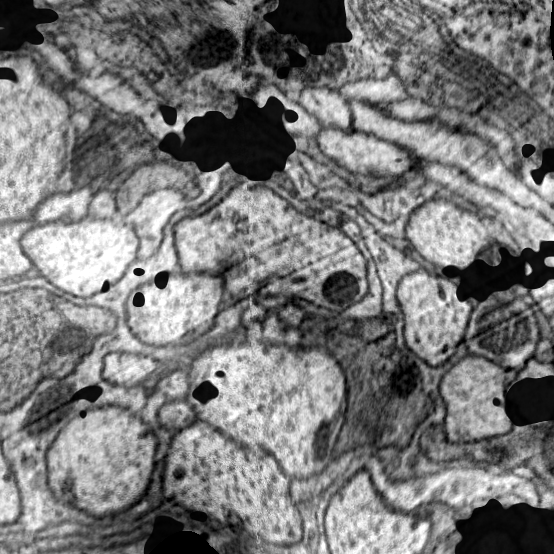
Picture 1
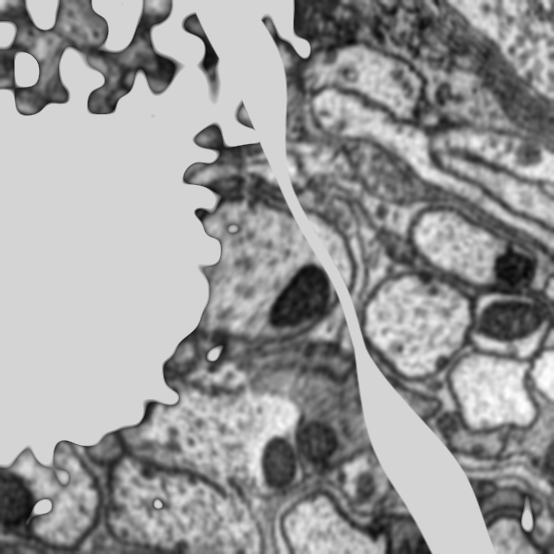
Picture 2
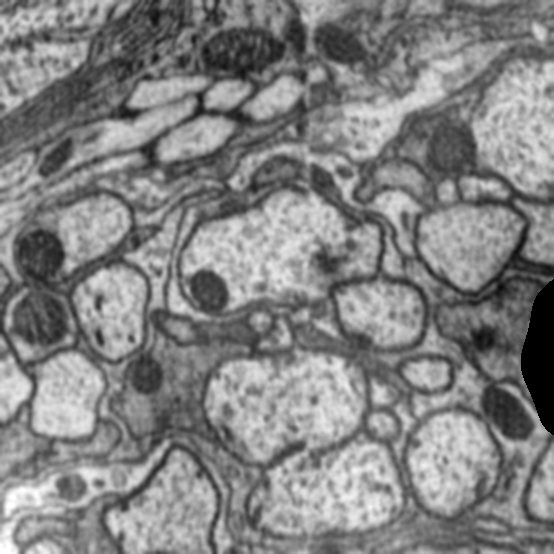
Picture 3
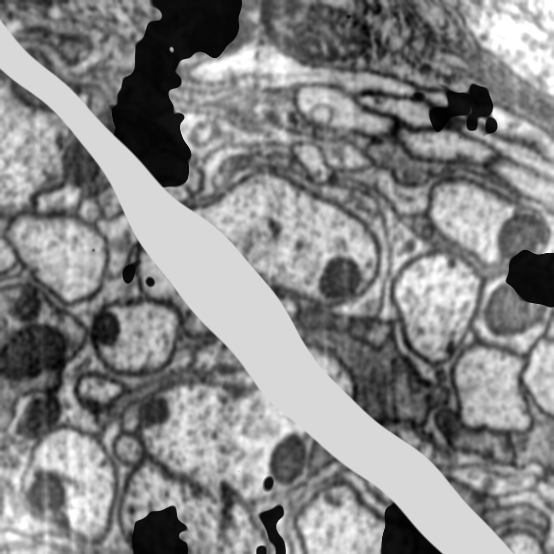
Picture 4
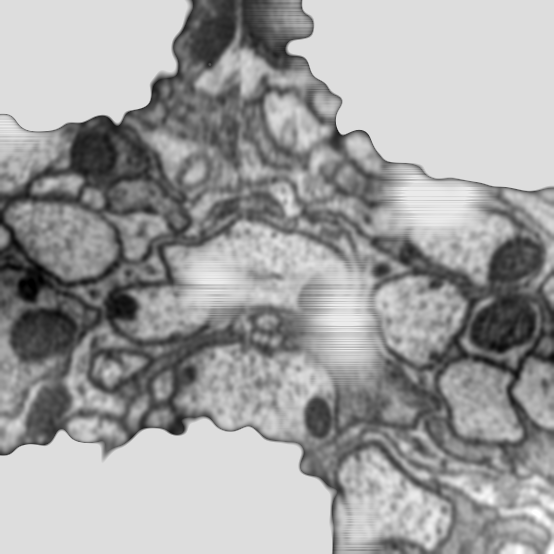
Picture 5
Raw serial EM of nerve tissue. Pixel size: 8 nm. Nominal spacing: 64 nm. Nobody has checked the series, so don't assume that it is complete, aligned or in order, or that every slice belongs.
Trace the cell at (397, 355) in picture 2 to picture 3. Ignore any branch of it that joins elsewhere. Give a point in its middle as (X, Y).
(109, 303)

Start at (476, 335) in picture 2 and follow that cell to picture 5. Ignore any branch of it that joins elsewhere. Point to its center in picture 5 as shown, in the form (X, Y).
(505, 331)

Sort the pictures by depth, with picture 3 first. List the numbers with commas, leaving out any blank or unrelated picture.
3, 1, 5, 4, 2

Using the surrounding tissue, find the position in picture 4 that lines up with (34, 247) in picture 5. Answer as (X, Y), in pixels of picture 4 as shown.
(42, 266)

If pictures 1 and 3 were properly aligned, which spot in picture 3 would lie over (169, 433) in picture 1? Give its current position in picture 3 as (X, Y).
(397, 446)

